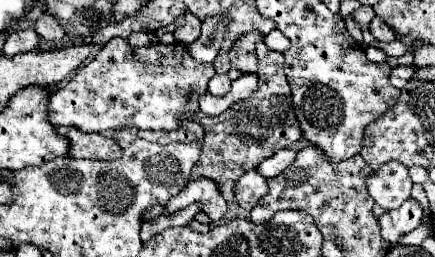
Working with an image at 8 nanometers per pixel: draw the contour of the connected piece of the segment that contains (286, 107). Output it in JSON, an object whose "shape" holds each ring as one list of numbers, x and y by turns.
{"shape":[[264,41,256,43,258,57,258,89,252,97,238,101,224,113,216,117,208,117,206,113,196,113,196,121,206,131,204,149,198,163,192,167,188,181,206,177,216,181,220,193,224,195,228,207,236,205,234,199,234,181,250,169,256,169,264,159,272,157,278,149,286,149,300,139,300,125,292,113,292,95,290,85,284,75,284,57,282,53,270,51]]}

